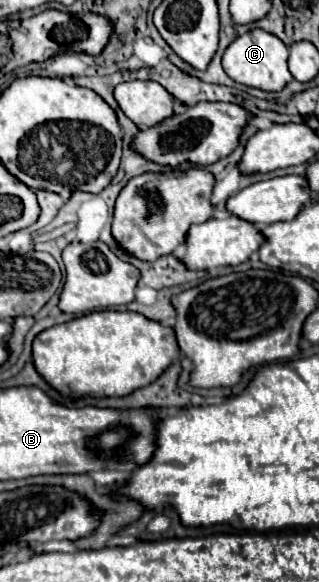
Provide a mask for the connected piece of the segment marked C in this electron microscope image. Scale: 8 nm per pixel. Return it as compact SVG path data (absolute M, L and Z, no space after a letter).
M254 28L242 36L238 36L224 52L222 56L222 66L230 78L236 82L262 88L262 90L282 90L286 82L292 80L292 74L288 70L288 48L286 44L276 38L274 34L268 34L266 30Z

